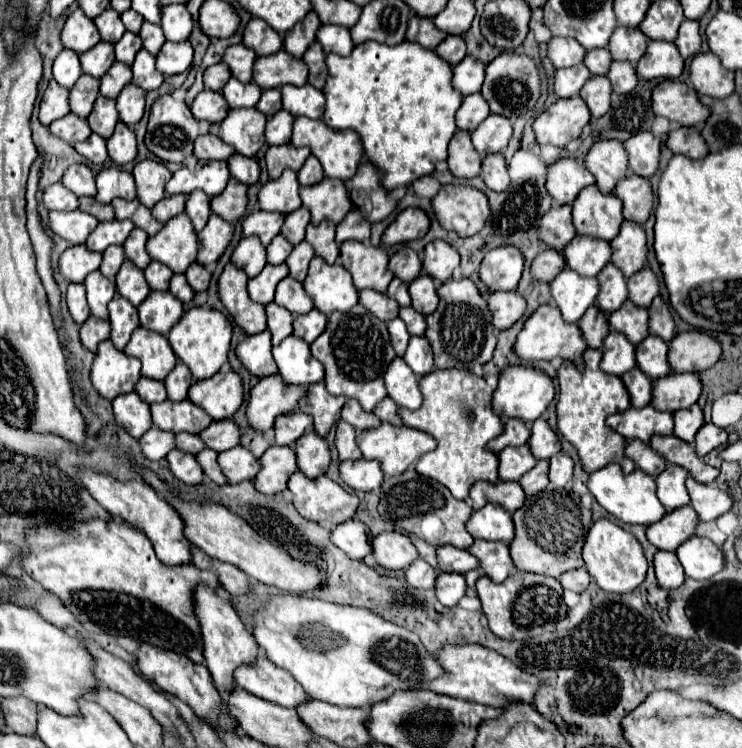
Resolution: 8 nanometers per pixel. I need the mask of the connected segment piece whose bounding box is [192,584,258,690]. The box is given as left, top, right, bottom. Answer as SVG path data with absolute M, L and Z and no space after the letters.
M208 584L196 586L196 590L192 592L192 602L194 602L194 614L200 624L200 632L202 632L206 666L208 666L218 690L234 688L234 680L232 680L234 668L238 668L240 664L250 664L258 654L258 646L256 646L252 634L248 634L248 630L244 628L238 614L234 612L232 604L226 598L222 598L216 590L212 590Z

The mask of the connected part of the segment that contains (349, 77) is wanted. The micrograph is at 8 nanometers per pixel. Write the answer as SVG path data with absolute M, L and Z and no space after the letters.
M370 40L356 46L350 56L328 54L326 64L330 74L324 86L324 122L334 130L350 128L360 134L368 160L384 174L382 184L386 190L408 186L416 178L432 174L436 162L448 158L448 142L458 130L454 116L464 96L452 86L452 66L444 64L444 60L434 54L434 50L420 48L420 44L412 44L408 40L396 46Z

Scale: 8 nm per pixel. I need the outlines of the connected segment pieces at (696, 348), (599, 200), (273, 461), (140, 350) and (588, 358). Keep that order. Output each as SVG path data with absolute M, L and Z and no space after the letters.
M704 330L678 332L670 340L668 362L674 372L702 372L712 368L722 356L722 346Z
M596 184L586 186L572 204L572 222L580 236L612 240L624 222L622 204L612 194L602 194Z
M270 446L260 458L260 472L254 478L254 486L262 494L278 494L286 490L288 478L298 470L296 454L288 446Z
M146 328L134 330L124 352L142 362L142 376L146 378L164 380L176 366L176 354L172 352L168 338L158 332L148 332Z
M588 348L584 352L584 362L586 368L580 372L570 360L562 364L558 370L558 382L560 382L560 398L556 404L558 412L558 430L560 434L576 446L582 468L586 472L596 472L598 468L604 468L610 462L618 462L626 474L634 472L636 464L624 456L626 448L626 438L622 438L618 432L608 428L606 416L624 412L630 406L628 400L628 390L624 388L622 380L614 374L606 374L600 370L600 360L602 360L602 350Z

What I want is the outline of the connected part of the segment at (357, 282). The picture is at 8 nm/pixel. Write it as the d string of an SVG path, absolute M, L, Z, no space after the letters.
M344 242L340 244L340 260L342 266L352 274L354 286L358 290L372 288L378 292L386 292L390 280L394 278L388 268L388 254L372 244L364 242Z

